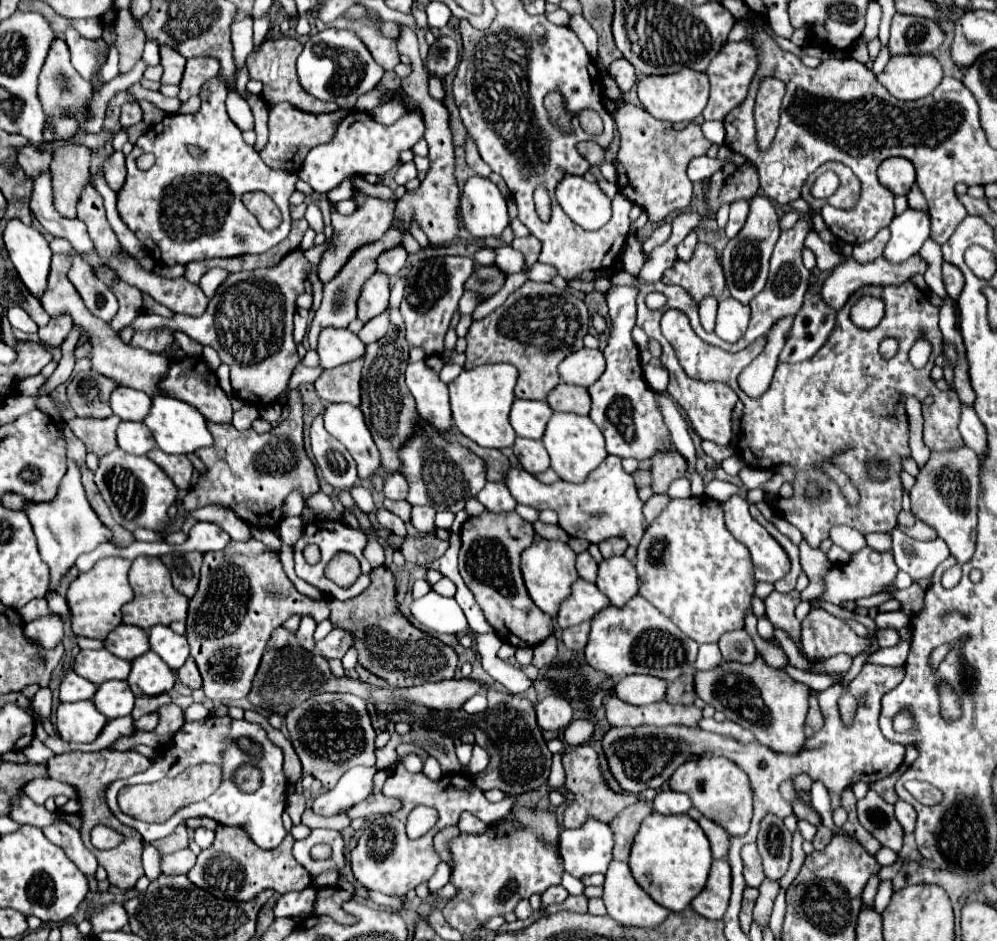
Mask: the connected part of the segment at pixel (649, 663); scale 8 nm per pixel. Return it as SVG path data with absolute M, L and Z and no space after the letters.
M633 596L623 608L607 606L591 620L591 634L585 646L589 666L607 676L621 678L627 674L649 674L663 680L675 680L681 674L693 674L699 644L687 638L667 616L651 606L643 596Z

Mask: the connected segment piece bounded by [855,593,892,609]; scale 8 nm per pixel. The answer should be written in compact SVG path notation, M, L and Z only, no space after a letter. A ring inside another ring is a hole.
M879 593L879 594L874 594L867 598L856 600L855 603L857 608L870 609L872 607L879 606L880 604L889 599L892 599L892 596L889 593Z

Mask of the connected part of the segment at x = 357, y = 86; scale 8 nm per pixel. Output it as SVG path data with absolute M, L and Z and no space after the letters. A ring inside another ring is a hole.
M327 28L307 40L303 52L297 58L297 74L307 94L317 100L335 102L339 108L351 110L355 108L355 102L361 94L373 90L381 82L385 70L373 60L369 50L351 30Z

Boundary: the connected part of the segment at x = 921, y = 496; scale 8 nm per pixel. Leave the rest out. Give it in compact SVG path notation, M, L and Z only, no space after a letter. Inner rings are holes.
M967 446L951 450L951 454L931 452L927 466L921 468L921 474L911 490L911 508L915 518L923 520L925 524L931 524L937 530L939 538L947 542L951 554L957 558L959 564L969 562L975 554L977 500L981 492L979 474L981 468L977 456Z

